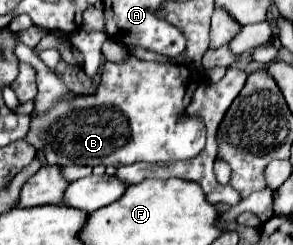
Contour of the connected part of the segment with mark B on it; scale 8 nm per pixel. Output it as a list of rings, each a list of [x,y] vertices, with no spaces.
[[[24,43],[16,45],[16,55],[22,63],[30,63],[36,69],[36,111],[48,111],[40,121],[32,121],[30,133],[26,141],[36,149],[44,151],[44,157],[50,165],[132,165],[136,161],[160,163],[160,161],[176,161],[176,159],[192,159],[198,155],[206,141],[206,125],[202,119],[188,115],[188,105],[194,93],[194,87],[200,85],[198,73],[192,73],[184,65],[170,65],[170,63],[154,63],[154,61],[140,61],[136,57],[128,59],[122,65],[104,61],[102,65],[102,81],[92,95],[78,95],[74,103],[58,103],[60,97],[68,91],[64,83],[54,75],[54,71],[44,65],[44,61]]]

